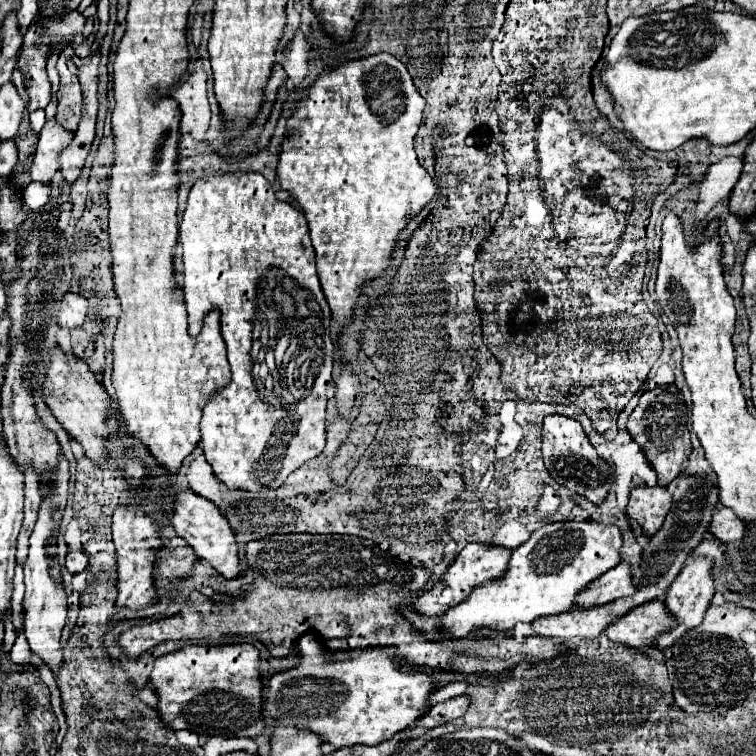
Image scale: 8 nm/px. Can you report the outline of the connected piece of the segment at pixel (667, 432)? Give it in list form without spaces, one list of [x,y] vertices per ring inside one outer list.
[[[674,384],[646,390],[640,396],[638,406],[628,418],[628,432],[640,444],[648,462],[656,470],[660,486],[668,486],[676,476],[682,474],[682,466],[692,452],[692,444],[688,432],[688,410],[682,400],[682,394]]]

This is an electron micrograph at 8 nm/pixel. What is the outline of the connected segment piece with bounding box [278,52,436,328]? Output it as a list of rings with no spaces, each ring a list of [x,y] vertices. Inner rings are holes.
[[[378,52],[374,56],[366,56],[366,58],[352,60],[352,62],[340,62],[336,66],[322,70],[310,86],[300,88],[300,96],[302,98],[294,102],[290,118],[286,120],[286,140],[290,140],[290,142],[282,142],[282,152],[280,152],[280,160],[278,160],[278,178],[280,178],[282,190],[288,190],[294,196],[294,200],[300,202],[300,208],[306,212],[308,226],[310,226],[310,232],[312,232],[312,244],[314,244],[314,250],[316,250],[316,266],[318,266],[320,284],[322,284],[324,296],[330,304],[330,310],[334,314],[334,320],[336,320],[338,328],[342,328],[350,320],[350,312],[352,312],[356,296],[358,296],[358,286],[366,278],[374,278],[374,276],[384,272],[400,230],[406,226],[408,218],[412,214],[420,212],[436,194],[436,184],[432,182],[430,174],[420,166],[416,152],[414,152],[414,146],[412,146],[412,140],[414,140],[414,136],[420,128],[420,122],[422,122],[422,110],[426,106],[426,100],[416,90],[406,66],[396,56],[392,56],[388,52]]]

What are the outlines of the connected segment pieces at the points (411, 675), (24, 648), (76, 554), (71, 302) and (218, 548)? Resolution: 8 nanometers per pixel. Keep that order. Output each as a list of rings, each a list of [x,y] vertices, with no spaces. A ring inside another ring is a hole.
[[[304,634],[304,636],[296,642],[296,648],[298,648],[298,658],[300,658],[298,666],[294,666],[294,668],[290,668],[290,670],[276,672],[276,674],[272,674],[272,676],[268,678],[268,686],[264,688],[264,696],[262,696],[262,712],[264,712],[266,718],[276,720],[280,726],[292,726],[292,728],[298,728],[298,730],[312,730],[312,732],[320,734],[322,742],[328,742],[328,744],[332,744],[332,746],[336,746],[336,748],[354,746],[354,744],[376,746],[376,744],[380,744],[380,742],[384,742],[384,740],[390,740],[394,734],[398,734],[398,732],[402,732],[404,728],[412,726],[414,720],[424,714],[424,710],[426,710],[426,706],[428,706],[428,700],[430,700],[432,692],[434,692],[434,682],[432,682],[432,678],[430,678],[428,674],[418,672],[418,670],[408,670],[408,666],[404,666],[400,660],[390,658],[390,656],[386,656],[386,654],[382,654],[382,652],[376,652],[376,650],[374,650],[374,652],[362,652],[360,656],[356,656],[356,658],[352,658],[352,660],[336,660],[336,662],[332,662],[332,660],[328,658],[328,650],[324,648],[324,644],[322,644],[314,634]]]
[[[24,630],[16,632],[16,640],[14,640],[14,646],[12,646],[10,658],[12,658],[14,664],[28,664],[30,662],[30,648],[28,648],[28,640],[26,640]]]
[[[72,550],[66,554],[66,568],[70,574],[76,574],[76,572],[82,572],[84,568],[88,566],[88,556],[80,550]]]
[[[68,292],[60,304],[58,324],[62,328],[80,328],[84,326],[88,314],[90,314],[90,302],[82,294]]]
[[[192,490],[178,492],[174,498],[174,510],[168,514],[168,520],[174,532],[192,546],[196,556],[200,560],[210,562],[216,572],[220,572],[224,578],[234,578],[240,574],[234,530],[230,528],[228,520],[220,514],[220,510],[210,500],[194,494]]]

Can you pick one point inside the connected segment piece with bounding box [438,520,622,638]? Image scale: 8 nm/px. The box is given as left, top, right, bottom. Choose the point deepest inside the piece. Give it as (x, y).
(546, 574)

